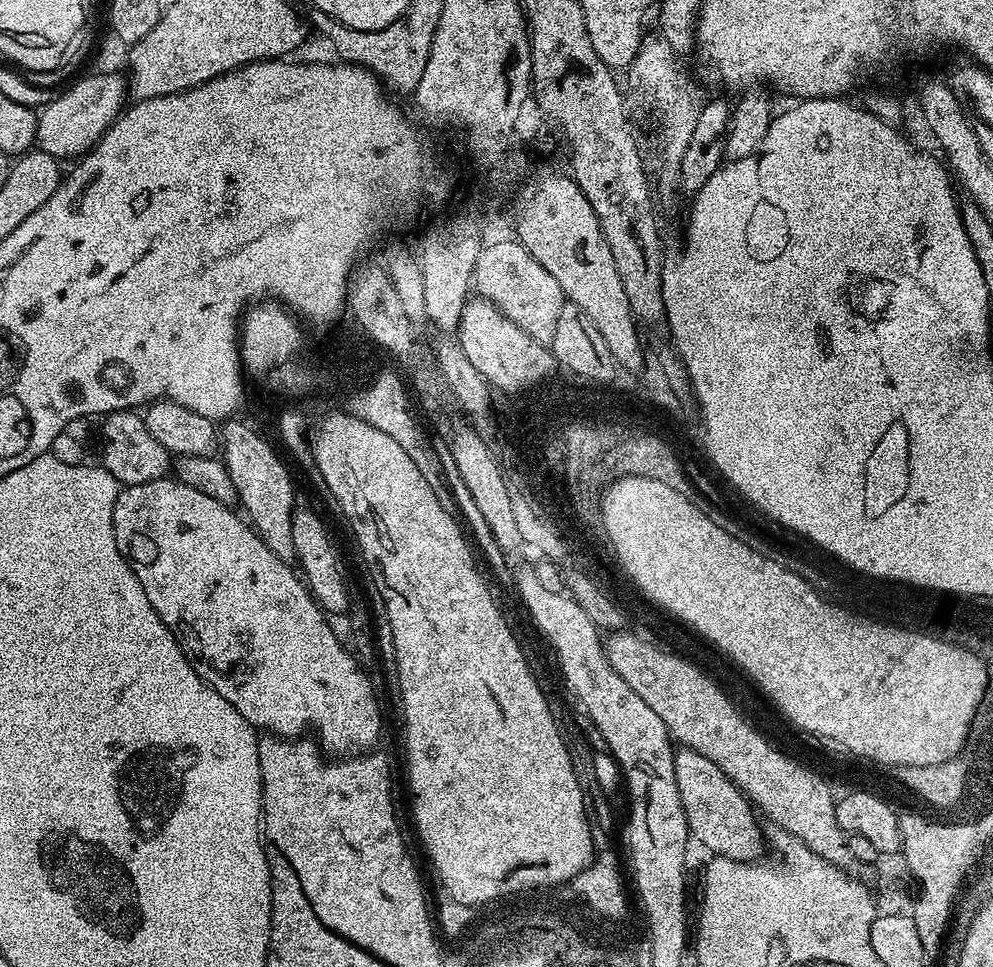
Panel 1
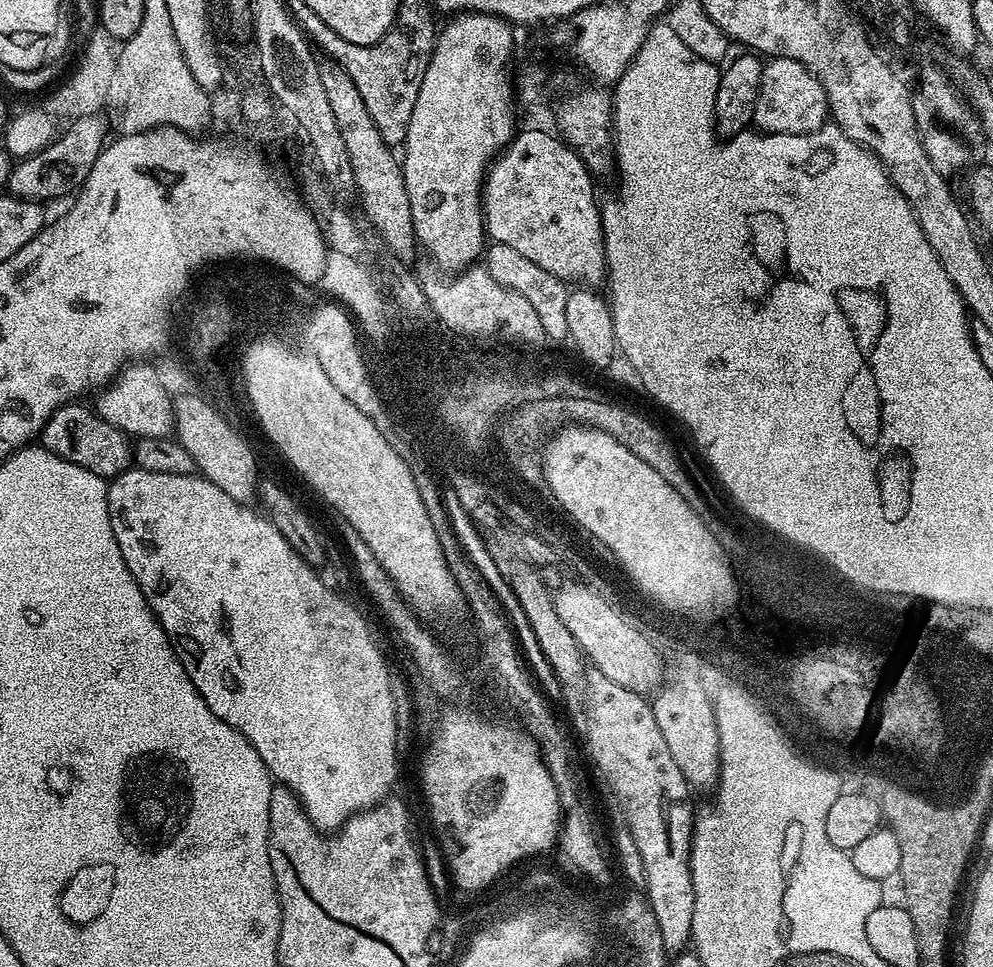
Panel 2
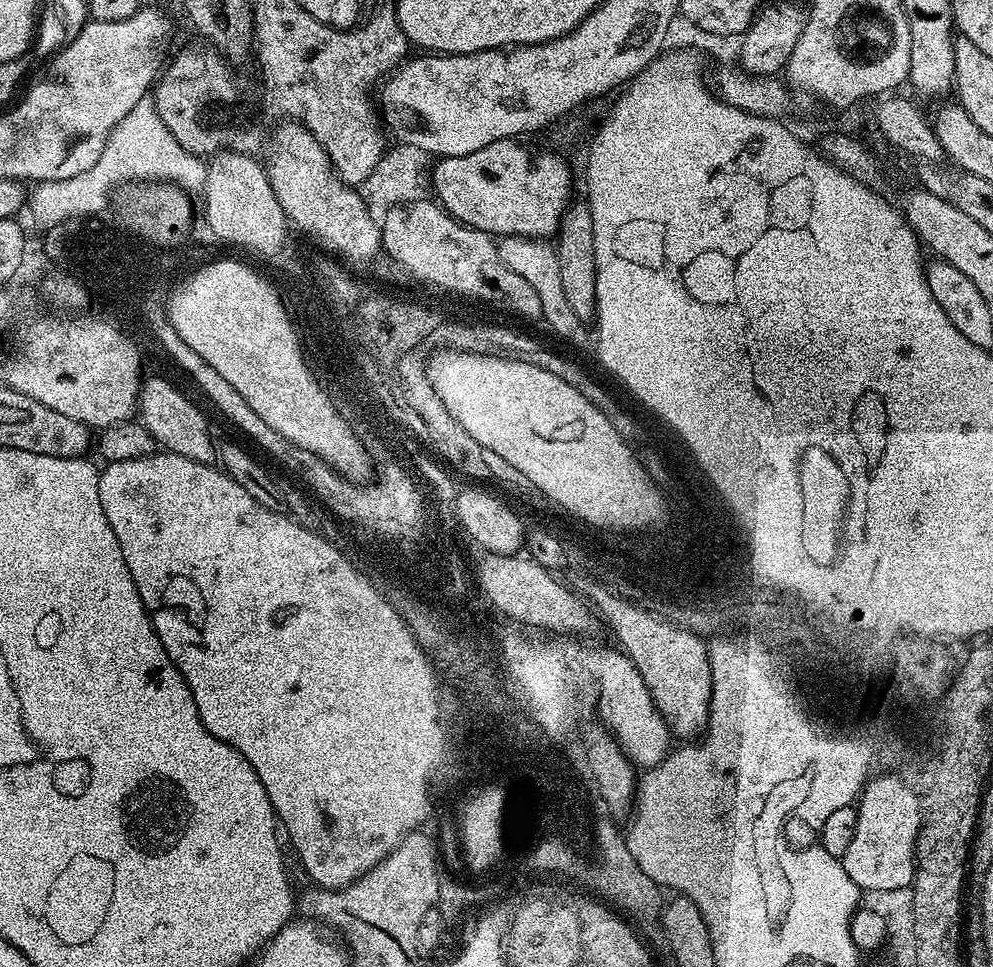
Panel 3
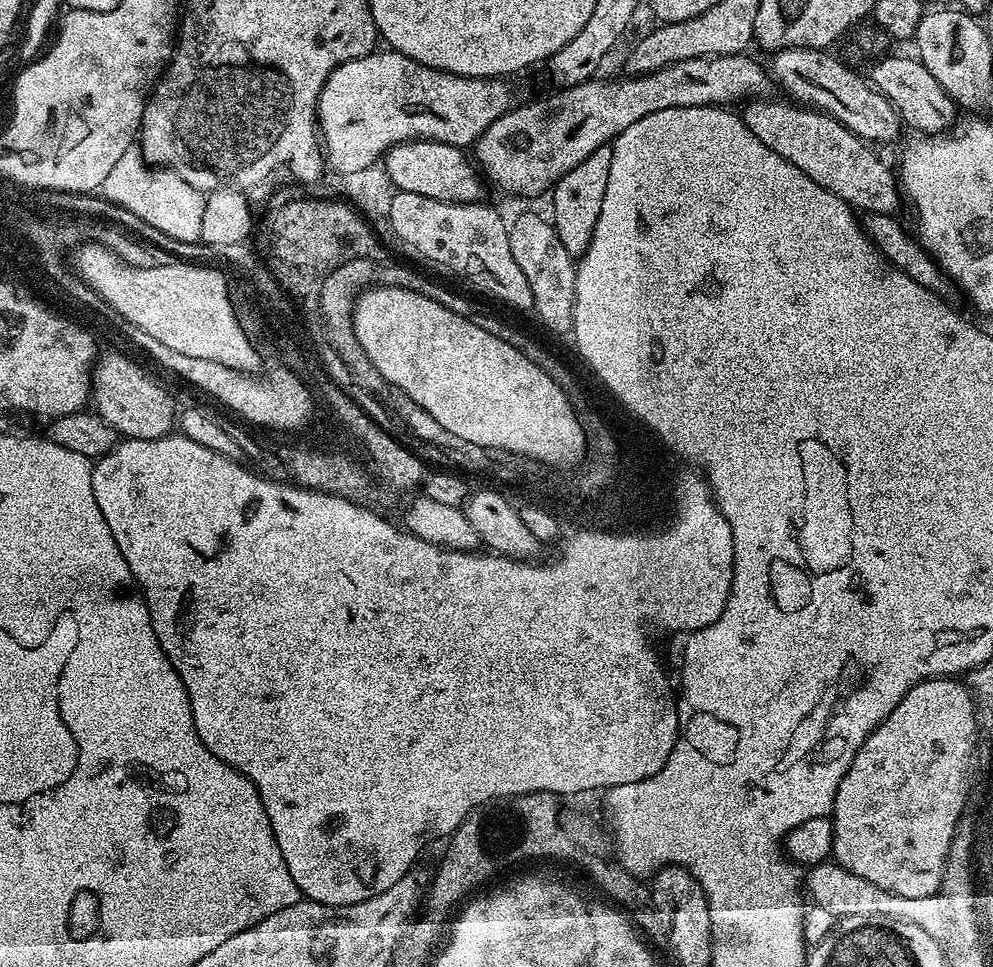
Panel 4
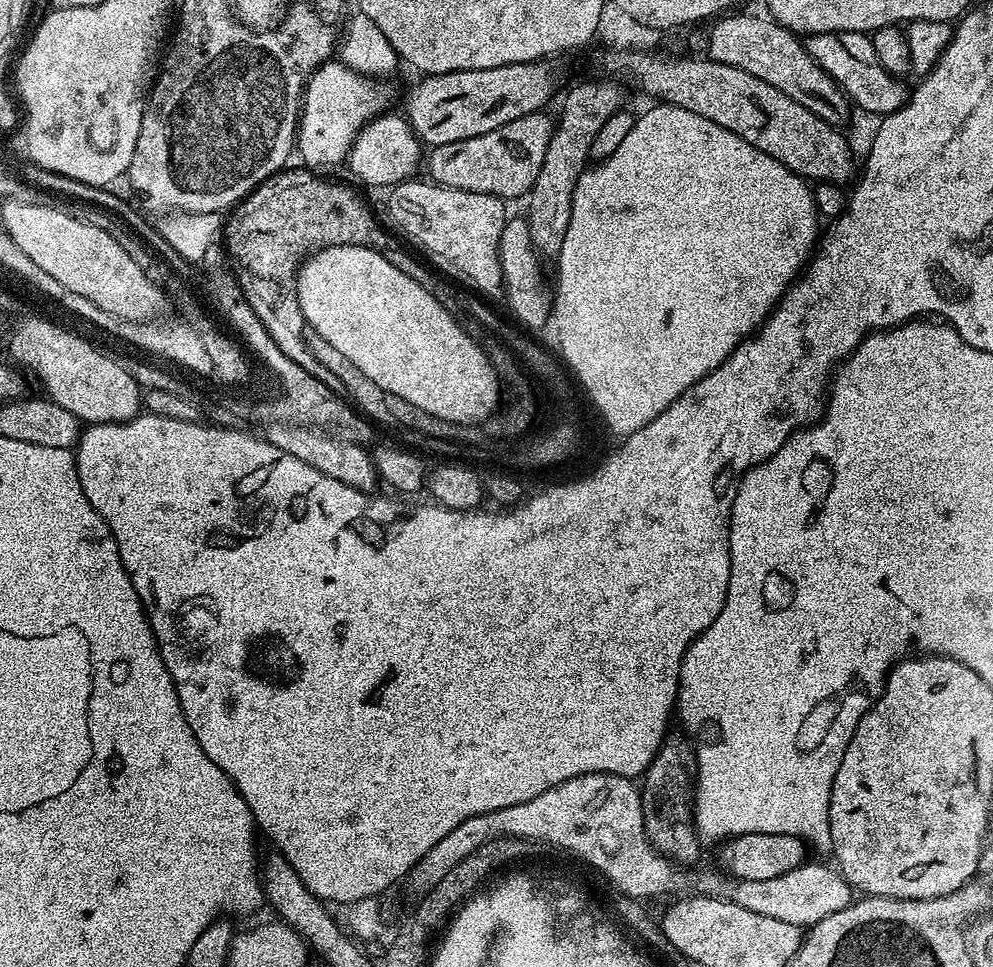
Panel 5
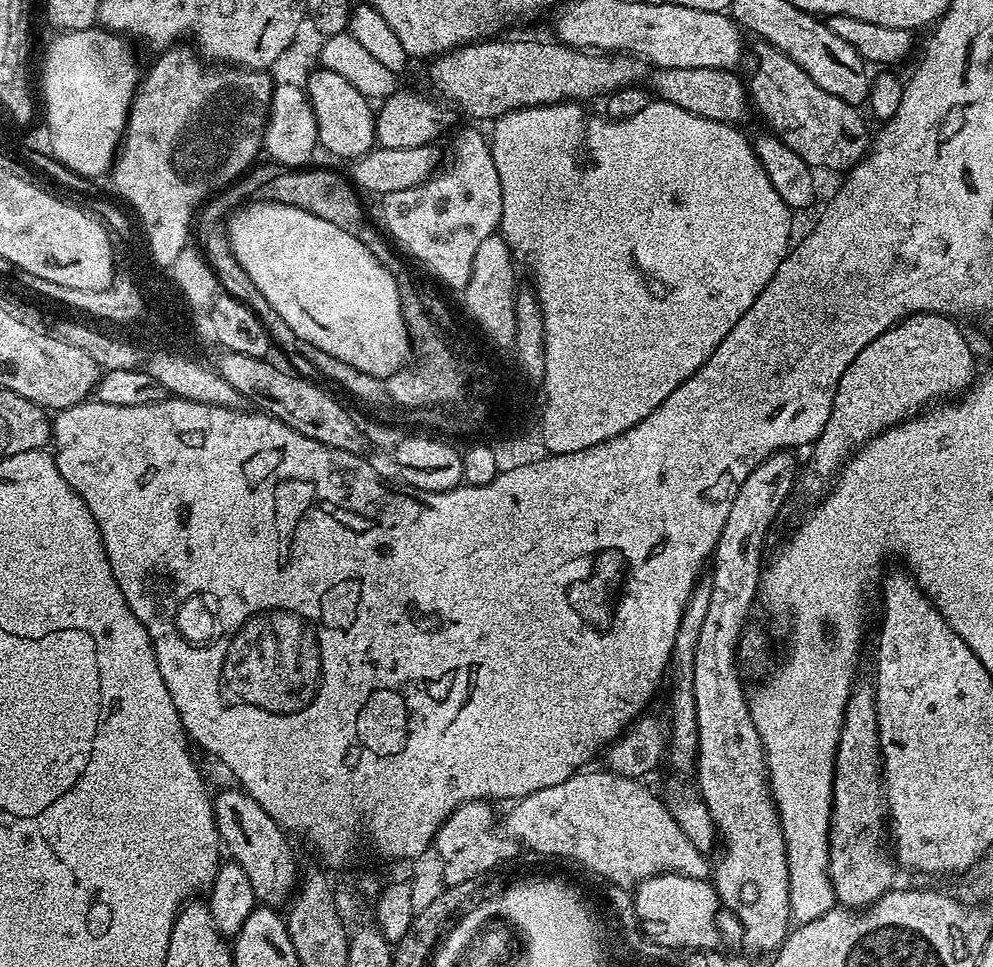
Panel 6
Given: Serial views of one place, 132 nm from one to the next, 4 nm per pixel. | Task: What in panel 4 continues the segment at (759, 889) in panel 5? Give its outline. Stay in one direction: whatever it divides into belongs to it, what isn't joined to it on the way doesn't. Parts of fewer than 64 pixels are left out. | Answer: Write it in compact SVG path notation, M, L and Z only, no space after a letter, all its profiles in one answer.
M835 862L813 864L807 869L806 892L812 904L821 904L826 910L830 910L834 918L850 916L863 920L875 916L898 918L902 922L914 922L914 926L922 926L926 934L930 934L938 941L943 941L944 935L948 932L950 913L948 901L943 895L902 898L902 894L890 894L890 890L882 890L882 886L874 886L874 882L866 882L866 878L858 878L858 874L850 874L850 870Z

